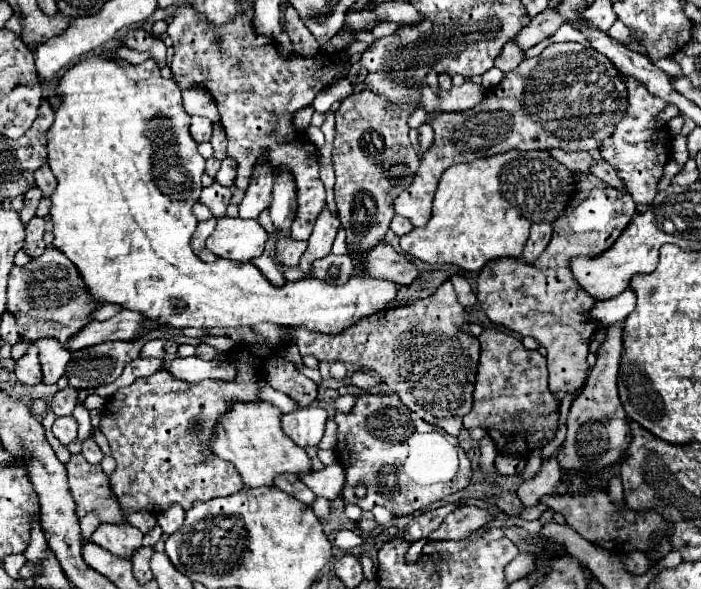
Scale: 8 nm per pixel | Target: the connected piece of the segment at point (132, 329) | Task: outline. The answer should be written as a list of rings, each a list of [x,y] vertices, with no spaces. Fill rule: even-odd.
[[[119,311],[107,321],[91,321],[79,329],[63,347],[67,351],[79,351],[107,341],[127,341],[139,335],[139,315],[135,311]]]

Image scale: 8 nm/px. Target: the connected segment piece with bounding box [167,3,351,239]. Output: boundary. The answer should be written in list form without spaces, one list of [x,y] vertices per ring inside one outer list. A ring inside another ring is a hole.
[[[243,3],[241,13],[221,27],[213,27],[207,17],[189,5],[181,5],[173,21],[167,27],[167,35],[173,41],[173,61],[171,77],[179,89],[201,87],[213,97],[221,125],[227,133],[227,155],[237,161],[235,187],[245,191],[251,171],[261,155],[267,157],[273,169],[289,169],[297,183],[297,215],[291,227],[295,239],[309,239],[315,219],[325,205],[325,189],[319,179],[317,147],[297,131],[293,125],[293,115],[311,105],[315,95],[333,85],[337,79],[349,73],[349,59],[345,51],[339,53],[315,53],[313,57],[303,57],[291,53],[283,57],[275,47],[275,39],[263,37],[253,27],[253,5]],[[221,37],[221,49],[213,39]]]

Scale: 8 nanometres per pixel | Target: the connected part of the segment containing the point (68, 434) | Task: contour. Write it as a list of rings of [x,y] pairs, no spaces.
[[[73,415],[57,417],[51,431],[53,431],[53,435],[55,435],[63,445],[69,445],[69,443],[77,437],[77,421],[75,421]]]

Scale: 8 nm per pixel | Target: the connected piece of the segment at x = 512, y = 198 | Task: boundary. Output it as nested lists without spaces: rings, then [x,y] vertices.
[[[507,151],[491,159],[475,159],[475,163],[459,163],[449,167],[435,191],[431,219],[425,227],[417,227],[401,237],[401,249],[429,265],[457,265],[465,271],[479,271],[487,261],[499,257],[521,257],[523,245],[533,223],[553,223],[567,207],[573,189],[573,173],[547,151]]]

